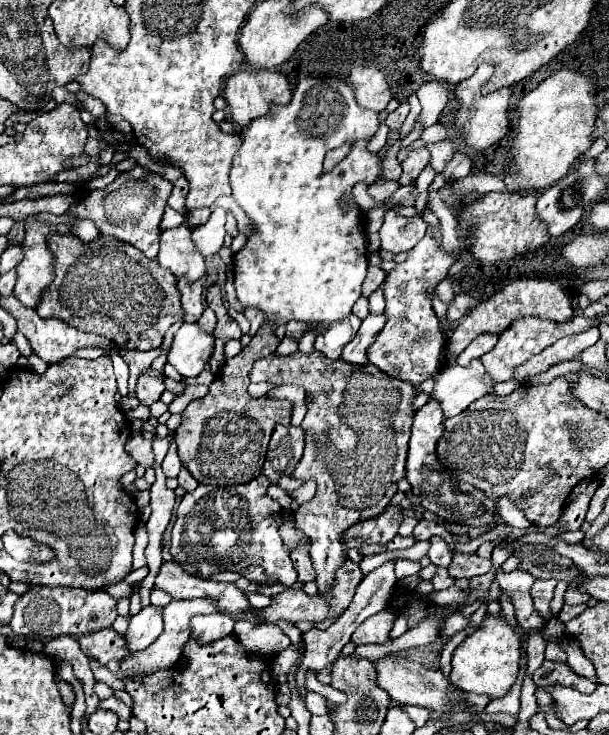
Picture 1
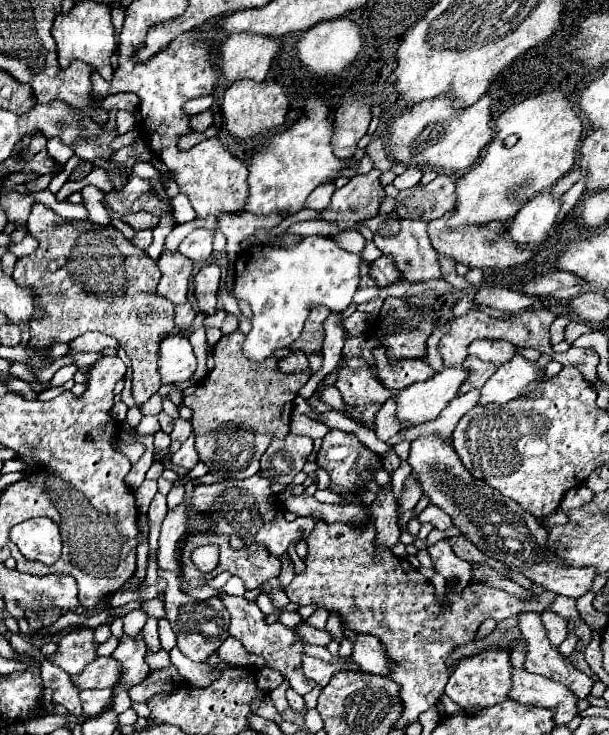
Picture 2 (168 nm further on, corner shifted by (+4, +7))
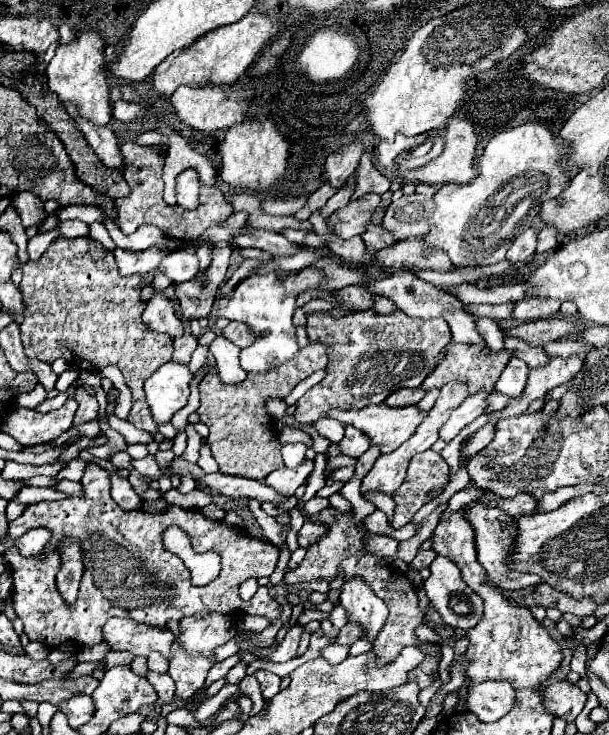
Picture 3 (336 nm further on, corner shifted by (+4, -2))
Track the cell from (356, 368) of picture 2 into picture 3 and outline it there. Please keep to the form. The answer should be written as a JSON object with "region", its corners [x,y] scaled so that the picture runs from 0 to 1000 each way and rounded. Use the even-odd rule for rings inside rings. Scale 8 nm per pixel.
{"region":[[[570,582],[563,599],[557,601],[557,615],[567,618],[567,620],[573,620],[573,623],[583,623],[583,626],[586,626],[603,610],[606,610],[606,599],[603,599],[603,596],[593,596],[593,588],[583,588],[580,582]]]}

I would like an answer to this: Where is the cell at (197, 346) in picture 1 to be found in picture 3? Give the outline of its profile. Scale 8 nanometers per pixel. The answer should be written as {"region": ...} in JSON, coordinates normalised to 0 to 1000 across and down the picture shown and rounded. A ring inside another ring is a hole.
{"region":[[[274,493],[235,522],[238,544],[258,580],[281,574],[284,563],[307,550],[310,517],[317,509],[304,495]]]}

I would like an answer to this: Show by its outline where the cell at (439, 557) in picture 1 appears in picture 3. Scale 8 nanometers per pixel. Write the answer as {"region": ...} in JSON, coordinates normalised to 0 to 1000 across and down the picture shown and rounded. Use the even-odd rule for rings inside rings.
{"region":[[[718,756],[708,767],[708,784],[695,797],[701,803],[708,824],[721,833],[724,844],[734,852],[767,860],[773,852],[783,852],[787,844],[793,841],[793,816],[770,797],[764,797],[764,792],[757,789],[757,776],[741,762]]]}

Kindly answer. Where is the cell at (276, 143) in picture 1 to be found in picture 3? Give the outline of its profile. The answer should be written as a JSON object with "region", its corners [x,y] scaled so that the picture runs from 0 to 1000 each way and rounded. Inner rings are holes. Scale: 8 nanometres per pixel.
{"region":[[[501,365],[481,376],[471,376],[468,381],[458,381],[452,373],[409,376],[379,397],[373,416],[356,424],[356,433],[396,435],[409,444],[412,454],[419,454],[415,468],[396,476],[396,501],[402,506],[438,506],[481,487],[481,482],[488,479],[484,446],[478,441],[484,424],[484,405],[498,395],[524,389],[527,378],[530,376],[517,365]]]}

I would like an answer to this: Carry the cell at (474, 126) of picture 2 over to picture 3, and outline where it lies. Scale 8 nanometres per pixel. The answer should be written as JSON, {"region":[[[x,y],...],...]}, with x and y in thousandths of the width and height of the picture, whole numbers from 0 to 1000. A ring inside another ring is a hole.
{"region":[[[744,158],[734,163],[731,174],[708,177],[701,182],[688,182],[678,188],[649,185],[645,193],[626,193],[619,199],[619,218],[622,223],[639,234],[649,237],[649,242],[662,248],[678,250],[708,250],[708,253],[727,253],[727,250],[767,250],[780,242],[780,199],[783,199],[783,182],[777,177],[777,169]]]}

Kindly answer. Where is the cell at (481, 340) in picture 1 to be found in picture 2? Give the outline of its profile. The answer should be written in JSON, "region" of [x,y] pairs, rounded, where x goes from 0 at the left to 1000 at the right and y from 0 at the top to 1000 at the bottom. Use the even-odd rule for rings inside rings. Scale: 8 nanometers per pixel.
{"region":[[[787,461],[777,464],[767,472],[770,483],[780,483],[793,491],[813,491],[813,494],[833,494],[846,483],[846,472],[836,464],[806,464],[806,461]]]}

